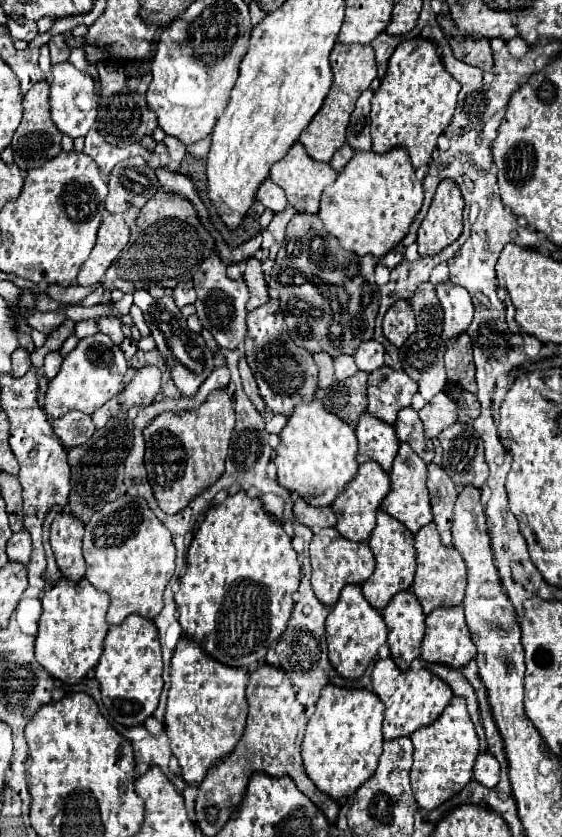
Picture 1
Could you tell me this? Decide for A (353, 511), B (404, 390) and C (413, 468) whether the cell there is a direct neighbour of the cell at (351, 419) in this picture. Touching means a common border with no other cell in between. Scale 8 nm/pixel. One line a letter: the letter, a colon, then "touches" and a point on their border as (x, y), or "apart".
A: apart
B: touches (366, 393)
C: apart

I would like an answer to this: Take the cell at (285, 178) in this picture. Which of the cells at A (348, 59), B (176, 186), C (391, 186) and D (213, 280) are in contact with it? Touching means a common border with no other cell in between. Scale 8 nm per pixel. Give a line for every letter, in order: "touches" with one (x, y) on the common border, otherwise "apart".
A: touches (310, 155)
B: apart
C: touches (323, 190)
D: apart

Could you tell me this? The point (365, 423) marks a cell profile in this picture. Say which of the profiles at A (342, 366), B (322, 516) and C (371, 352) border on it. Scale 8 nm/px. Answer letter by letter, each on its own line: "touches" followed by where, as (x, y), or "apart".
A: apart
B: apart
C: apart

